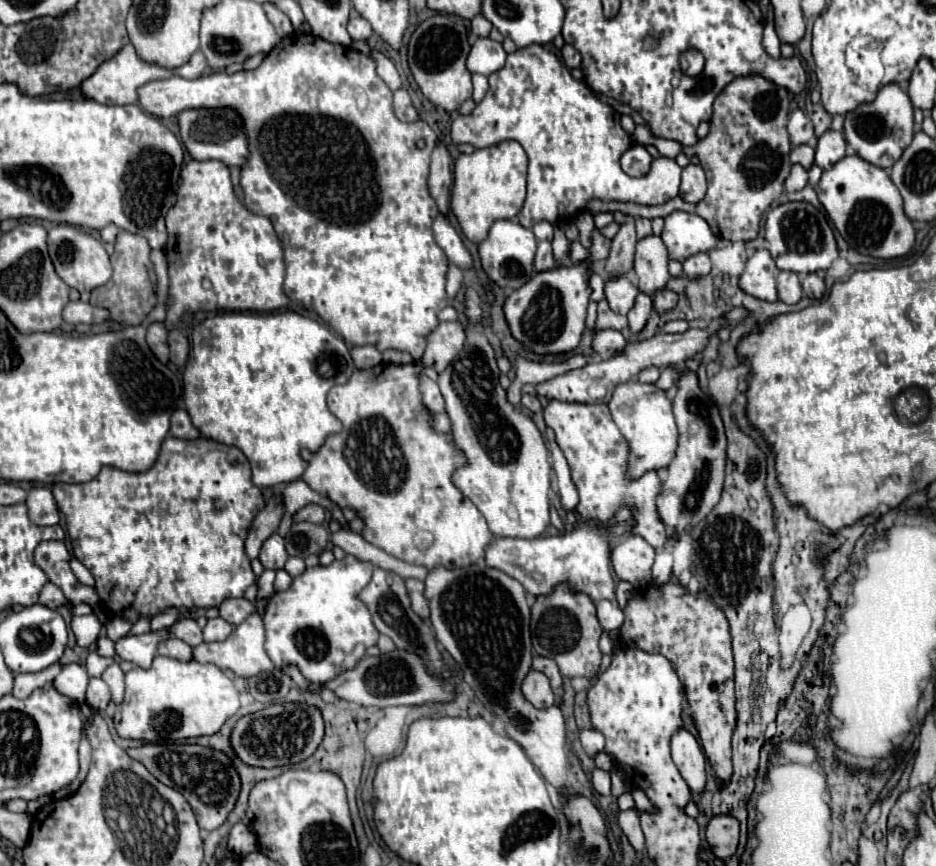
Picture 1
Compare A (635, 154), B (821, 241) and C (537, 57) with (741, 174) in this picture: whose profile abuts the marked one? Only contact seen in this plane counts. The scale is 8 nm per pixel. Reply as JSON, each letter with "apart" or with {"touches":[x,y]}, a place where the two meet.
{"A":"apart","B":{"touches":[766,212]},"C":{"touches":[628,202]}}

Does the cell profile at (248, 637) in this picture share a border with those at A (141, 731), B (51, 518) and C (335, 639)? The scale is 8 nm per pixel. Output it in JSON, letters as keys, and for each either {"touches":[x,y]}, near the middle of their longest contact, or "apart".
{"A":{"touches":[212,664]},"B":"apart","C":{"touches":[264,644]}}

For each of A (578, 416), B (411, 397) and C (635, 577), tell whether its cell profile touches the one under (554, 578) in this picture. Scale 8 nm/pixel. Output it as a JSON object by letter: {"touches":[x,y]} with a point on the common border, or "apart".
{"A":{"touches":[613,518]},"B":{"touches":[486,547]},"C":{"touches":[609,555]}}

